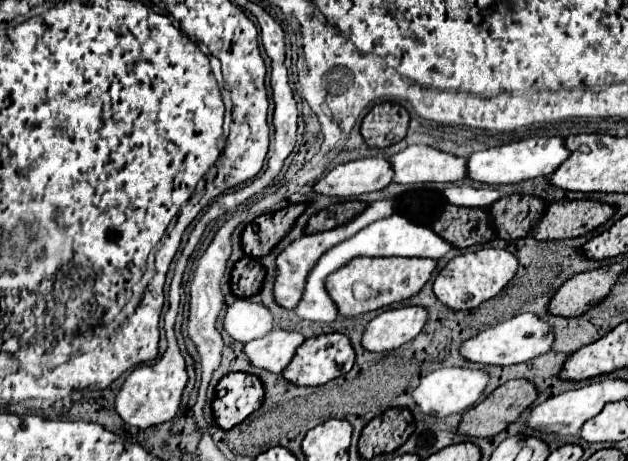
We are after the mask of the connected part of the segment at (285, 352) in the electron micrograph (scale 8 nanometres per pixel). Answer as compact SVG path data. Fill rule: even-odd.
M271 331L265 337L245 343L243 353L253 367L281 373L303 341L305 337L295 331Z

